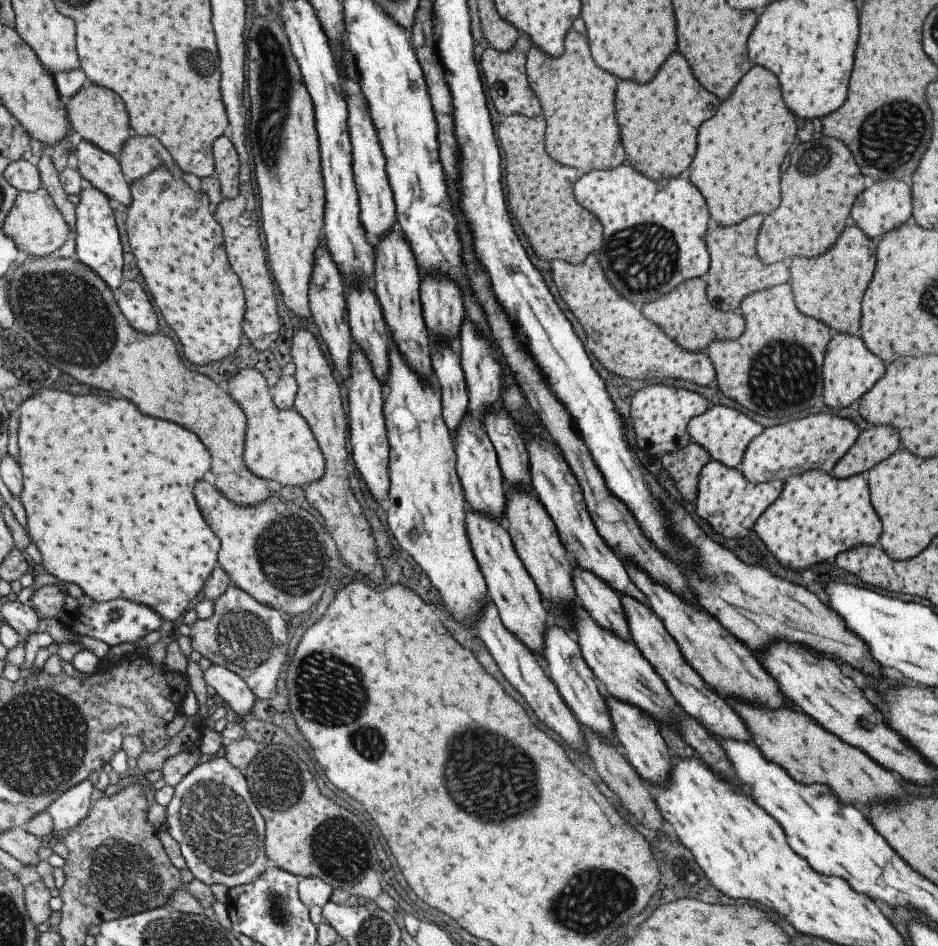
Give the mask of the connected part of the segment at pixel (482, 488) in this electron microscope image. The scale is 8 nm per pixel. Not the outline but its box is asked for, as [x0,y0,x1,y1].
[451,410,505,521]

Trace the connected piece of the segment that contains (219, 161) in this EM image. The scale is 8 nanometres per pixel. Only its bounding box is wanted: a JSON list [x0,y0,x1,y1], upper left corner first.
[212,135,239,199]

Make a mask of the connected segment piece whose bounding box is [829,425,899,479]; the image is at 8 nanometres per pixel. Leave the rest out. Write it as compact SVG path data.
M873 425L859 433L859 438L851 448L833 465L829 474L833 478L849 478L853 474L861 475L871 466L879 464L899 448L899 438L893 428Z

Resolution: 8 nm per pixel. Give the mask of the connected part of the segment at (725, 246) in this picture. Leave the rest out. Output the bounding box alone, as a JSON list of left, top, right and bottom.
[703,214,789,311]

